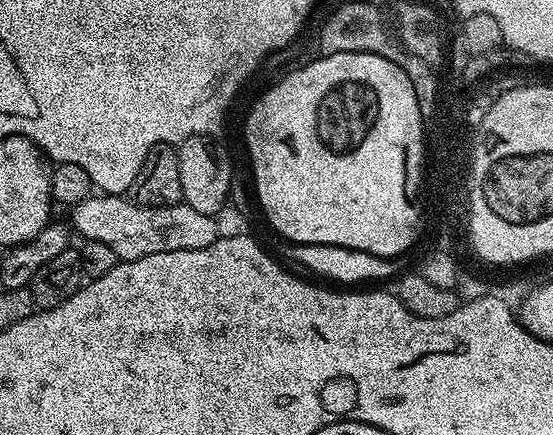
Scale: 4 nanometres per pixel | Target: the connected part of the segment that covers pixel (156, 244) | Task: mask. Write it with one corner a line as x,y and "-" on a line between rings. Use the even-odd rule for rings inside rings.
100,192
82,200
82,204
71,207
70,214
72,214
71,229
77,235
80,233
81,239
101,241
117,254
121,262
133,262
142,256
154,256
158,252
182,252
183,250
210,248
210,244
214,244
218,237
217,219
213,215
197,212
196,209
190,208
185,201
176,206
140,206
127,197

